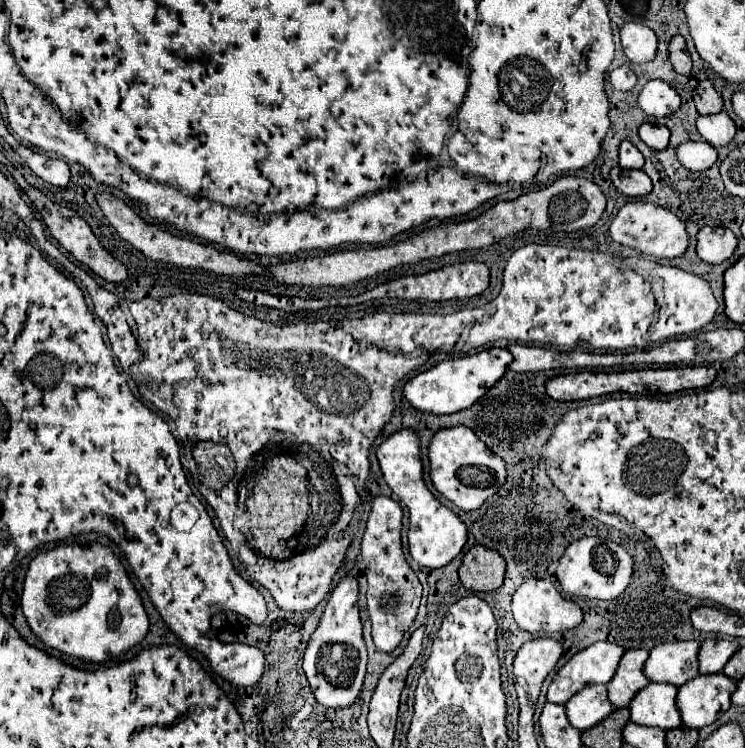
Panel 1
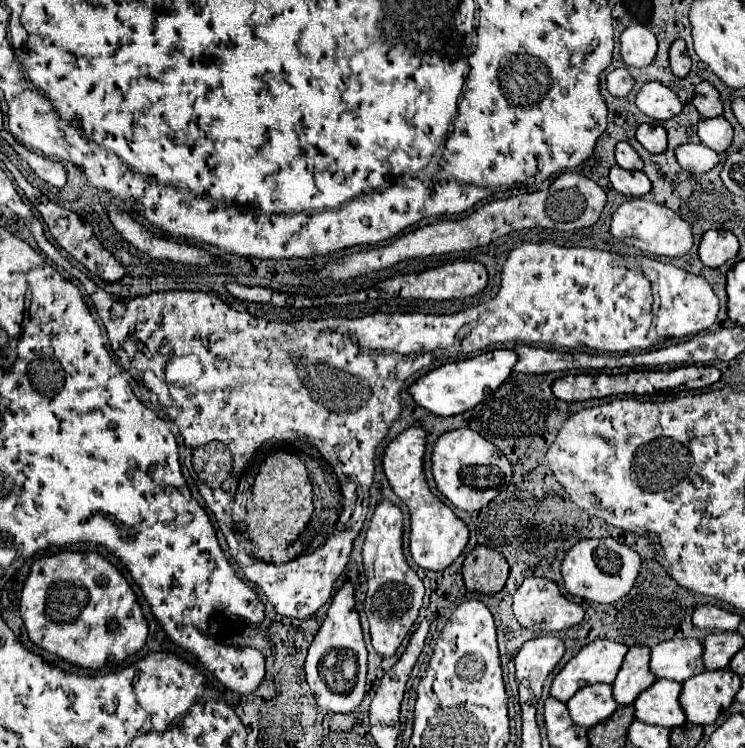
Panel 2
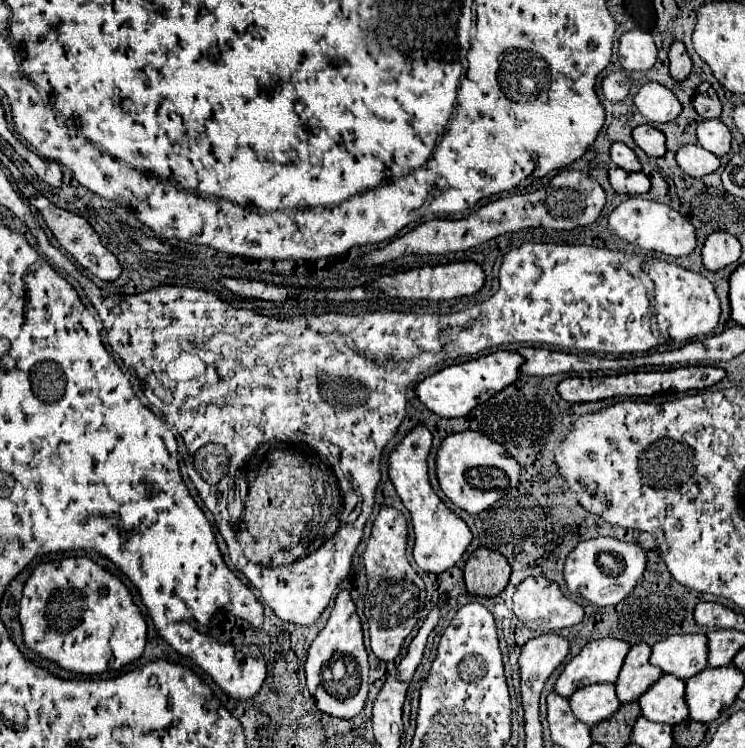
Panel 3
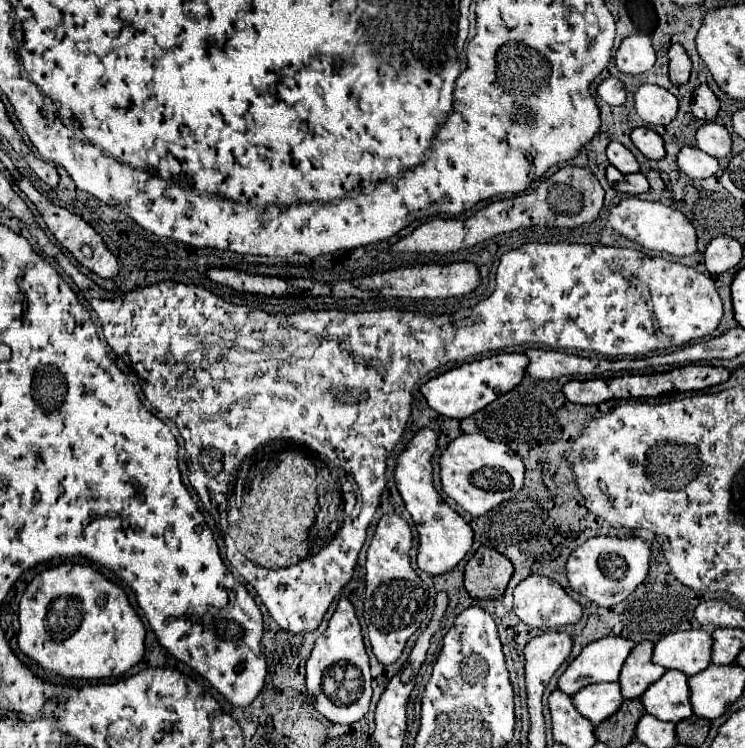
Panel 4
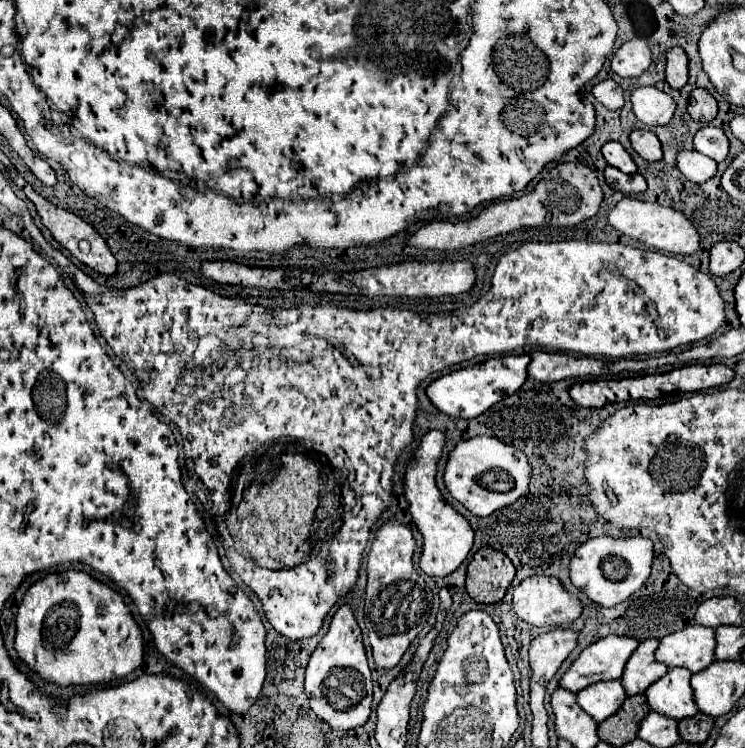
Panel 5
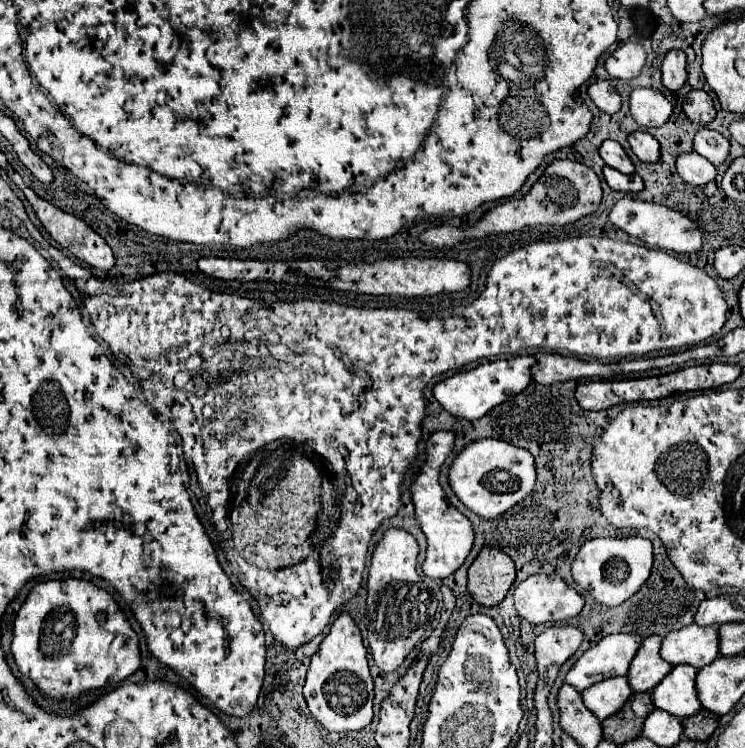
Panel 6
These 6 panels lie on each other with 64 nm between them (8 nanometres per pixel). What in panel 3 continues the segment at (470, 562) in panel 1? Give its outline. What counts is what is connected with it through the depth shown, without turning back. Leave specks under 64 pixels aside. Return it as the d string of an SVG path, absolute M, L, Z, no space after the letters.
M476 548L464 566L466 588L472 596L496 596L510 578L508 560L490 548Z

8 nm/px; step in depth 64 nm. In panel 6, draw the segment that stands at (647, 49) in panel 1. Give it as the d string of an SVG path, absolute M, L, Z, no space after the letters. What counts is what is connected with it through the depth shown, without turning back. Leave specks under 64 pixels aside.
M628 42L620 48L614 50L614 54L606 60L606 70L612 78L620 80L630 80L640 74L646 62L646 52L642 44L638 42Z

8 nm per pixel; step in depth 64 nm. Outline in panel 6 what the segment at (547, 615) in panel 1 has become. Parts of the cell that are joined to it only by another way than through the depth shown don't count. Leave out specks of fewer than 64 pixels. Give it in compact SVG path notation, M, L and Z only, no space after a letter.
M534 574L534 576L526 578L524 582L520 582L516 586L516 590L514 590L514 608L530 624L546 624L546 622L570 620L570 618L580 614L582 606L584 606L584 598L556 574L552 574L552 576Z

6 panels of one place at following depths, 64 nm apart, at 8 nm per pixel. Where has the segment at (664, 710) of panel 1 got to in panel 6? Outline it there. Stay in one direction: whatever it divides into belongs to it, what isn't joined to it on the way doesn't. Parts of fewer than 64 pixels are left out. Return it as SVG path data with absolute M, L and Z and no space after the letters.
M680 664L674 666L662 682L658 682L652 690L652 704L676 718L688 718L702 710L698 694L696 694L696 670L692 666Z

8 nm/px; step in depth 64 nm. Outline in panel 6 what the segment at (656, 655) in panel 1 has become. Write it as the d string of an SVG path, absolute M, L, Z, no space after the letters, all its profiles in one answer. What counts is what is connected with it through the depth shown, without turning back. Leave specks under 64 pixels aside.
M698 624L670 632L662 640L660 658L672 666L690 664L700 670L718 658L718 632L710 626L704 628Z

